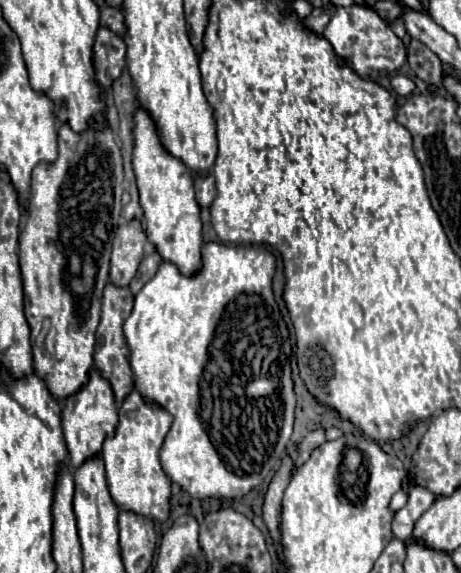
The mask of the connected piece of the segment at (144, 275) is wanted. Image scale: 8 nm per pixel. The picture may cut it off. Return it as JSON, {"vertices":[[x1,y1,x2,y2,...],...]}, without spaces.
{"vertices":[[152,254,152,256,148,256,148,258,142,260,142,264,140,264,136,276,134,276,132,282,130,282,130,292,132,292,132,296,136,296,136,292,140,292,140,288,156,274,156,268,160,268,160,260,162,260,162,258,160,258,158,254]]}

